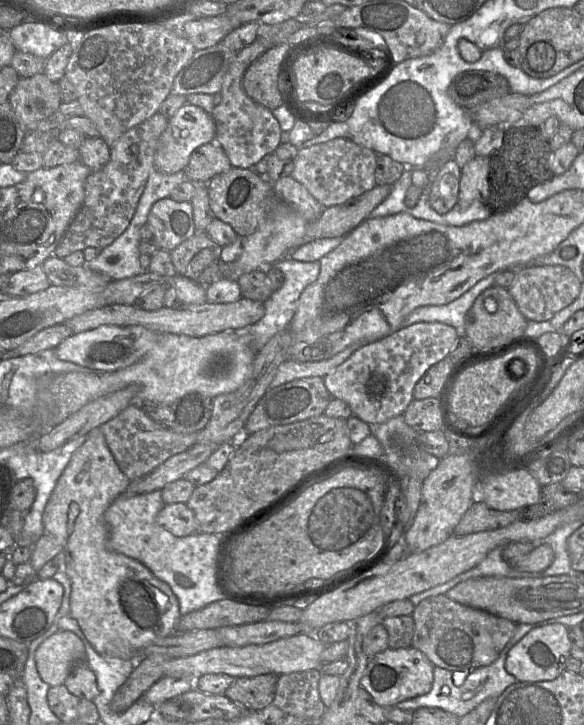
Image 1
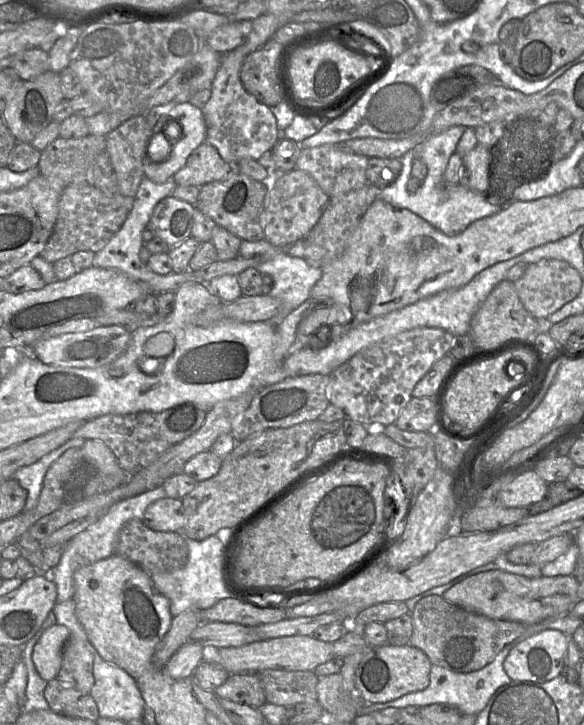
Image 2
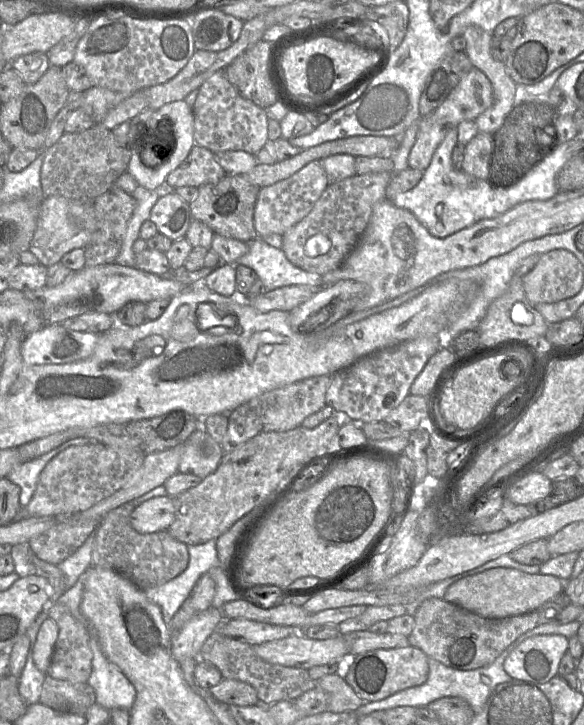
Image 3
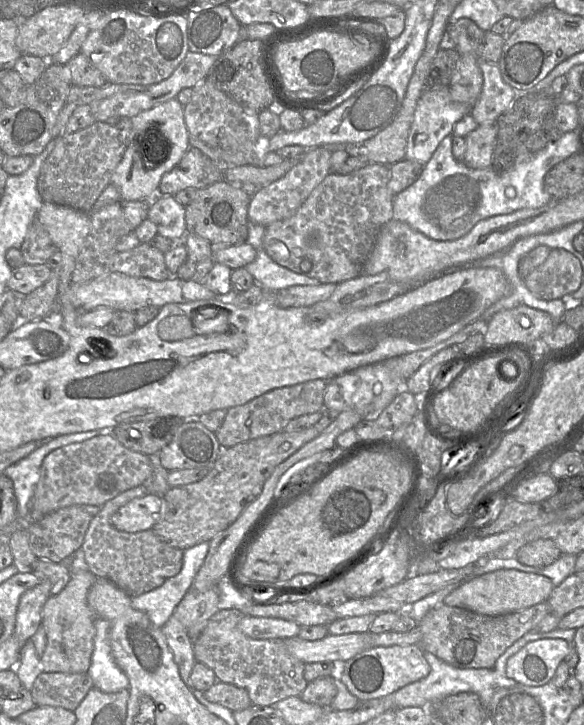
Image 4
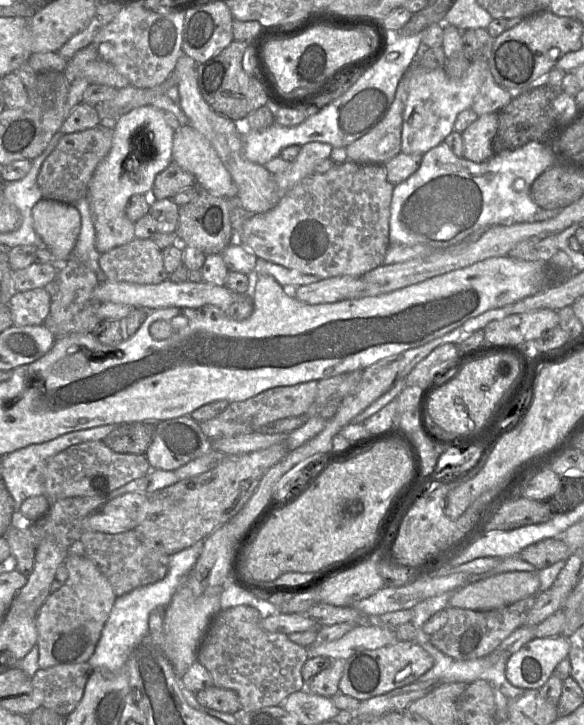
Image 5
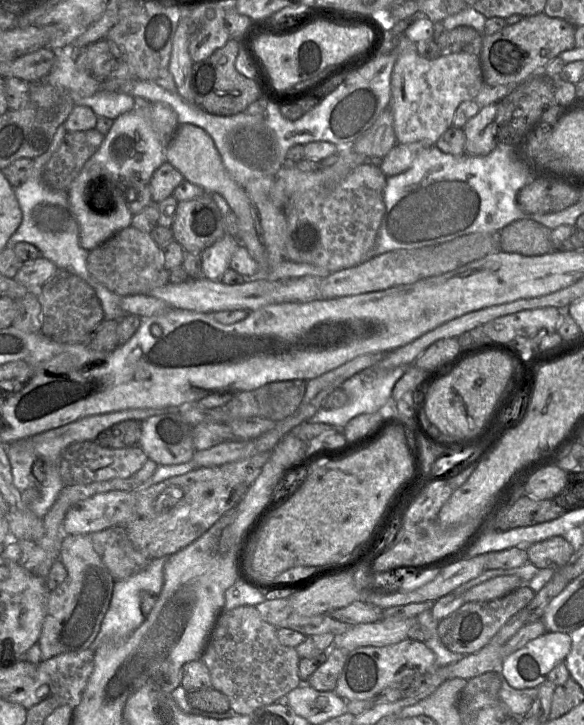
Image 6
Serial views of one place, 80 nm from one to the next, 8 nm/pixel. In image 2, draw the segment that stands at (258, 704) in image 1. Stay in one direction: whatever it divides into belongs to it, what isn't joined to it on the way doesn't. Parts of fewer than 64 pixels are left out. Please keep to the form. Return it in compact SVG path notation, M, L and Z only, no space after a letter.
M230 674L227 680L214 690L214 694L218 698L257 709L266 703L265 690L258 674Z

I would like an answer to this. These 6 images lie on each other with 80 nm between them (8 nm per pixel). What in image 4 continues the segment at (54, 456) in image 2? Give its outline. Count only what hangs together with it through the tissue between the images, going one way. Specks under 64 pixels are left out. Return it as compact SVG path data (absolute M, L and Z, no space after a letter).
M94 430L58 436L46 440L27 457L7 467L3 474L10 478L17 499L17 517L28 517L28 503L34 495L40 477L40 468L44 459L53 451L70 444L84 442L112 430Z

